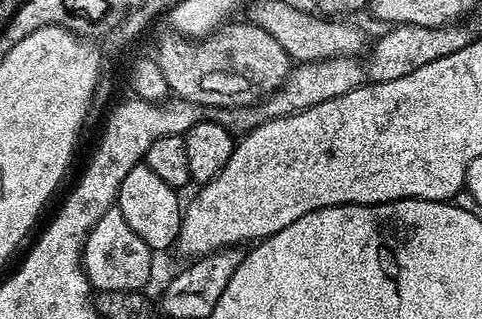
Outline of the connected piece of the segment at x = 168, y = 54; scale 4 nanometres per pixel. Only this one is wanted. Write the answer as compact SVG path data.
M230 21L206 40L171 37L158 47L156 58L177 98L203 109L253 107L282 86L292 70L290 55L253 21Z

